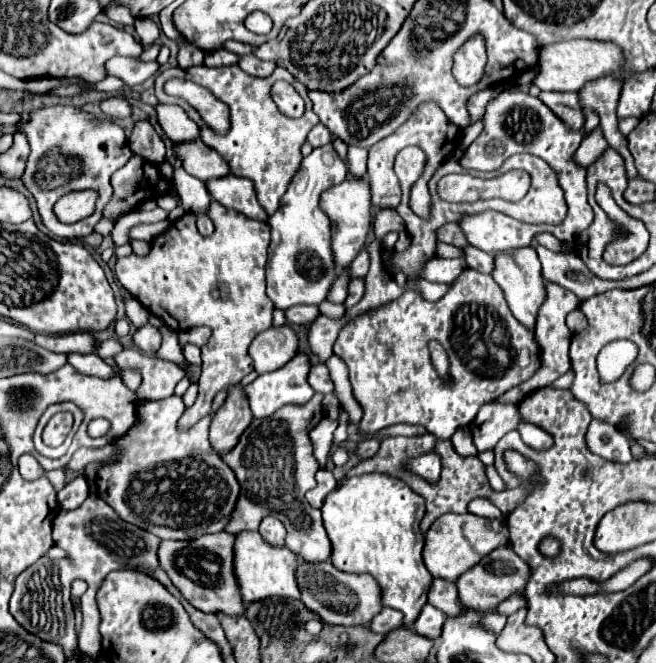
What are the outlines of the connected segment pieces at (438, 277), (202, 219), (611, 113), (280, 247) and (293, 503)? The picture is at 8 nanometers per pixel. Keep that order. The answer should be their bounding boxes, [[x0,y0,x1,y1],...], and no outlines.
[[418,258,466,284],[172,162,214,236],[580,78,638,178],[266,144,346,310],[222,392,330,562]]

